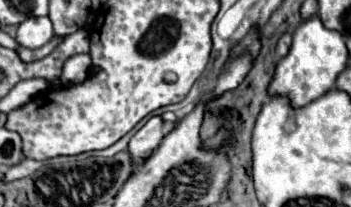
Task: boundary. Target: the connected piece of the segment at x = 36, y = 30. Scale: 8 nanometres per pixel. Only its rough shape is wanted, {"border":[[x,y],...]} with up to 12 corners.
{"border":[[28,17],[18,25],[16,41],[38,49],[54,35],[48,17]]}

